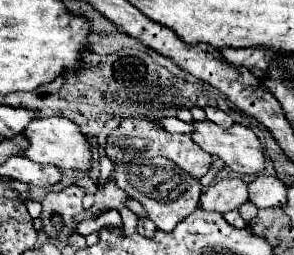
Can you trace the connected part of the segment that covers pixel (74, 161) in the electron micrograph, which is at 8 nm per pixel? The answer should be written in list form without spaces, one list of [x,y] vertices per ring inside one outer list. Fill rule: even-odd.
[[[47,117],[47,119],[33,119],[27,129],[23,131],[25,139],[29,141],[29,147],[23,151],[27,159],[33,159],[35,163],[51,163],[59,169],[75,169],[75,171],[87,171],[91,161],[91,145],[87,143],[81,129],[65,119],[65,117]]]

